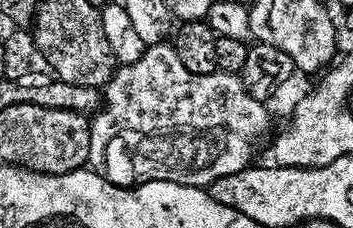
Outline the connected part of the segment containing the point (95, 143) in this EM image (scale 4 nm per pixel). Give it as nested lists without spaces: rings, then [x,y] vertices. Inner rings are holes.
[[[152,44],[144,51],[144,55],[138,60],[121,65],[112,75],[108,85],[102,90],[102,105],[90,118],[90,152],[87,165],[96,173],[101,174],[110,184],[115,186],[127,186],[129,188],[140,185],[141,182],[173,182],[174,184],[186,184],[187,186],[211,187],[214,180],[222,176],[228,176],[234,172],[242,172],[248,166],[253,165],[252,153],[260,142],[260,137],[268,130],[268,109],[265,103],[260,102],[240,83],[235,74],[195,74],[190,72],[178,60],[178,52],[172,44]]]

